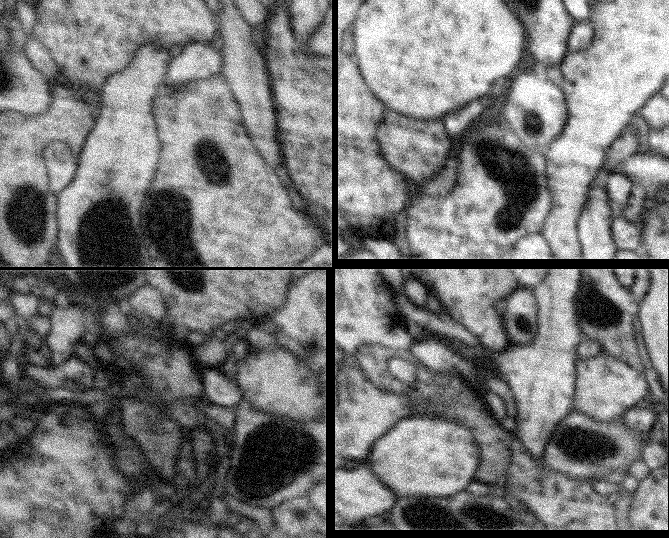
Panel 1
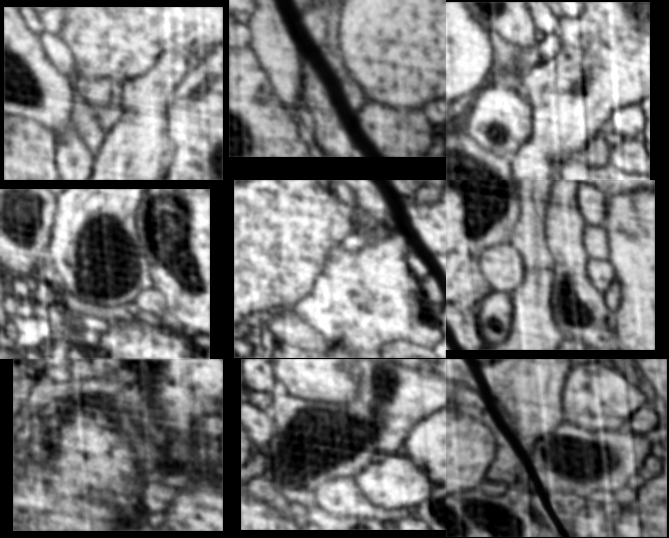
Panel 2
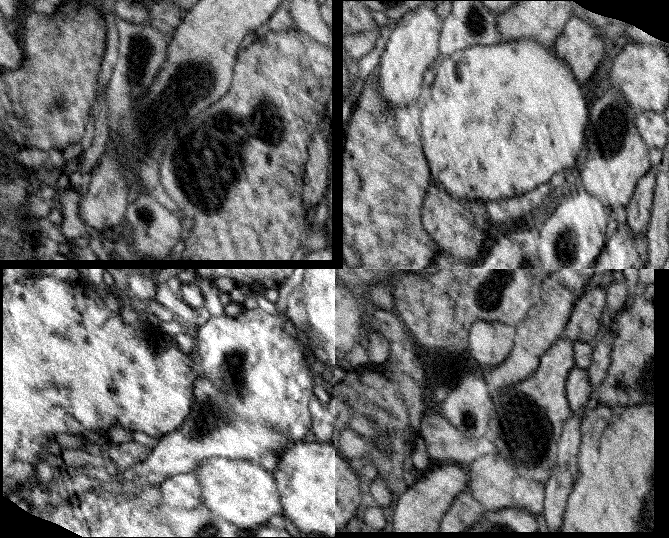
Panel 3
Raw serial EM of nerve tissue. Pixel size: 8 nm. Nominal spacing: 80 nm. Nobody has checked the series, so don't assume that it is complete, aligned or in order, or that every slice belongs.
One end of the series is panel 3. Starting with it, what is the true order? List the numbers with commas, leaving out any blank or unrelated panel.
3, 1, 2

